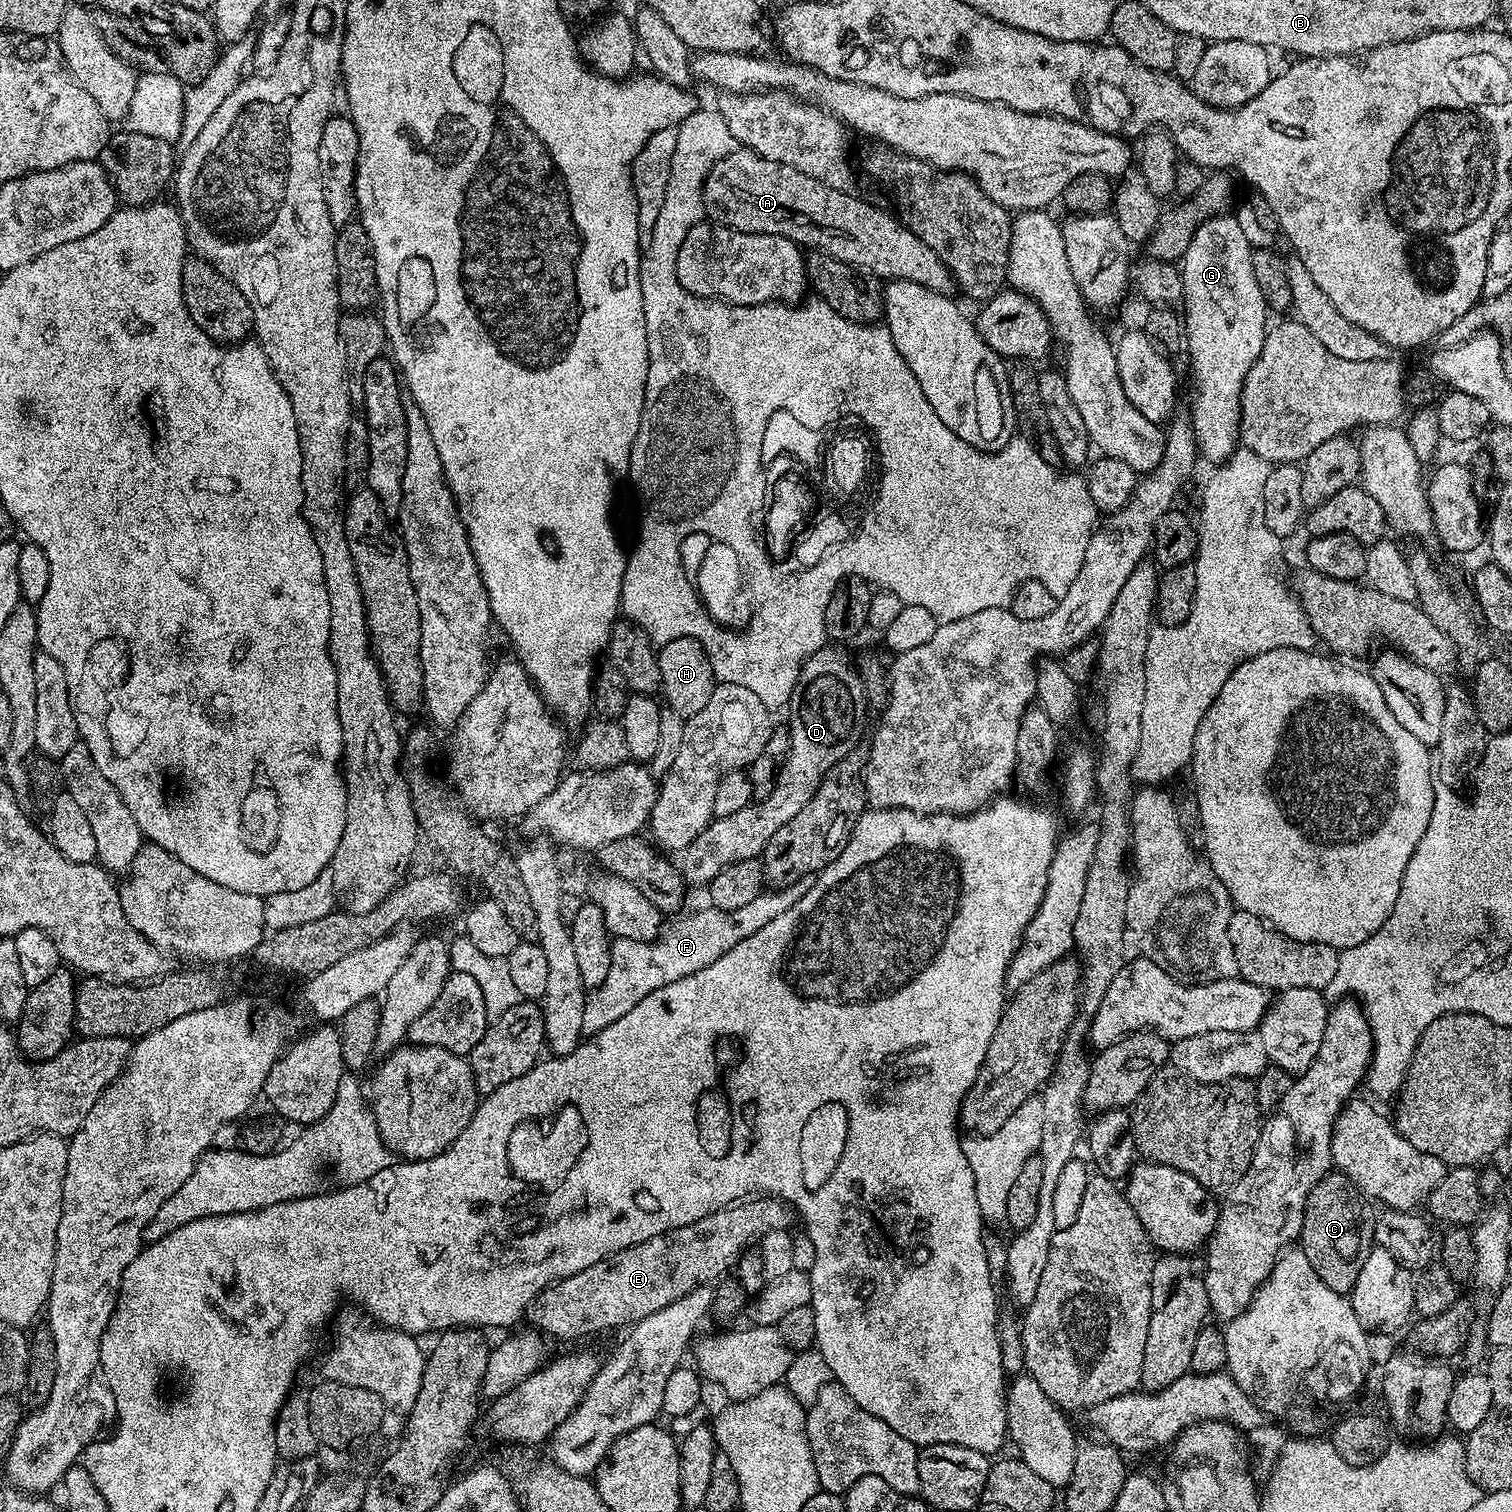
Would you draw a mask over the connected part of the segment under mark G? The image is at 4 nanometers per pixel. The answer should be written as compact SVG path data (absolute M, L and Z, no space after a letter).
M1235 215L1218 216L1206 221L1191 233L1189 246L1180 259L1183 282L1182 310L1184 313L1186 353L1190 356L1194 396L1190 419L1195 432L1199 455L1213 464L1221 464L1233 455L1239 445L1241 392L1246 375L1258 360L1268 329L1270 310L1254 275L1253 246L1239 226Z

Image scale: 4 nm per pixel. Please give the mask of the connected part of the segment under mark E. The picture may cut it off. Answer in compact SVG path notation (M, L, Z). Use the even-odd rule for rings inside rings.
M758 1196L729 1204L727 1208L714 1210L714 1214L706 1214L706 1218L698 1218L698 1222L690 1222L690 1226L678 1226L654 1238L646 1238L646 1242L638 1242L638 1246L615 1252L613 1256L602 1258L602 1262L594 1262L594 1266L586 1266L586 1270L570 1278L557 1280L533 1300L530 1320L532 1316L533 1322L537 1324L533 1325L553 1341L580 1340L583 1336L592 1336L607 1328L620 1328L623 1324L631 1326L678 1302L678 1298L690 1294L695 1288L703 1288L719 1281L727 1273L724 1272L727 1268L728 1271L735 1269L736 1260L747 1248L774 1230L789 1231L793 1227L792 1220L794 1221L794 1213L791 1206L775 1196Z

